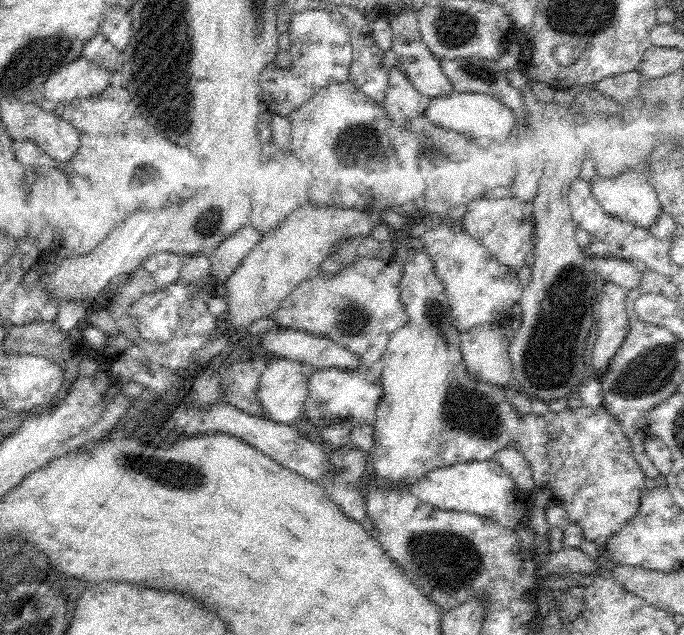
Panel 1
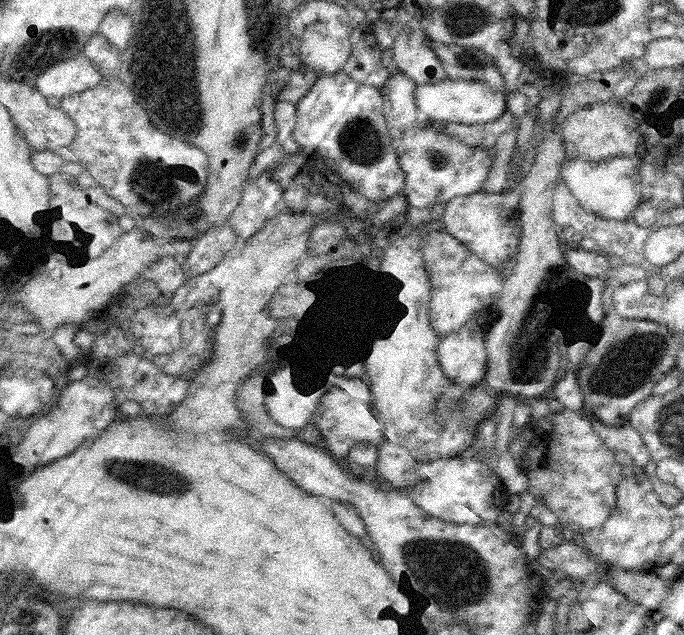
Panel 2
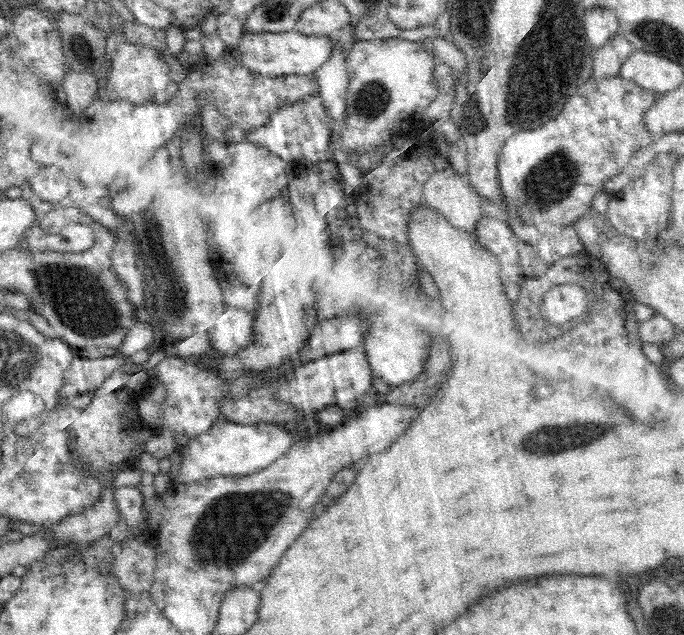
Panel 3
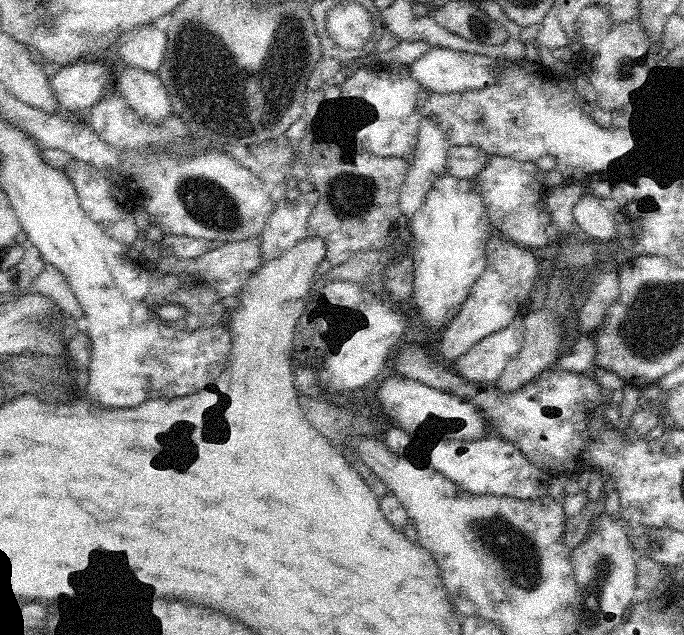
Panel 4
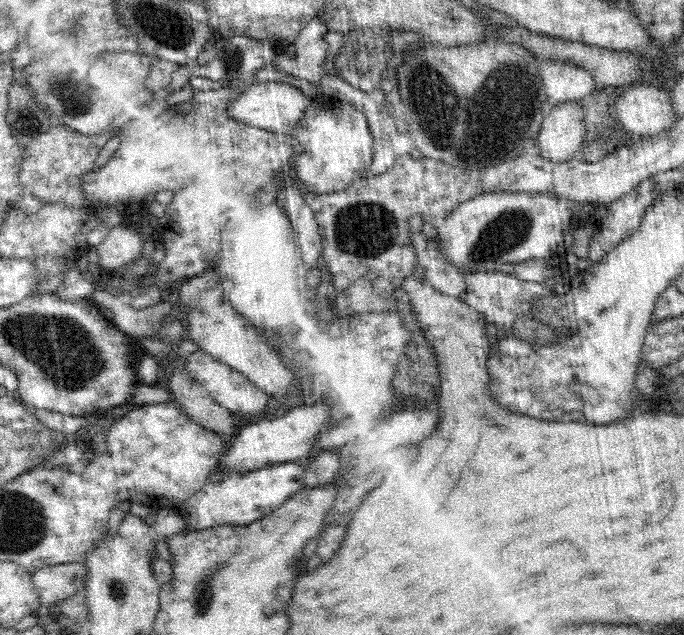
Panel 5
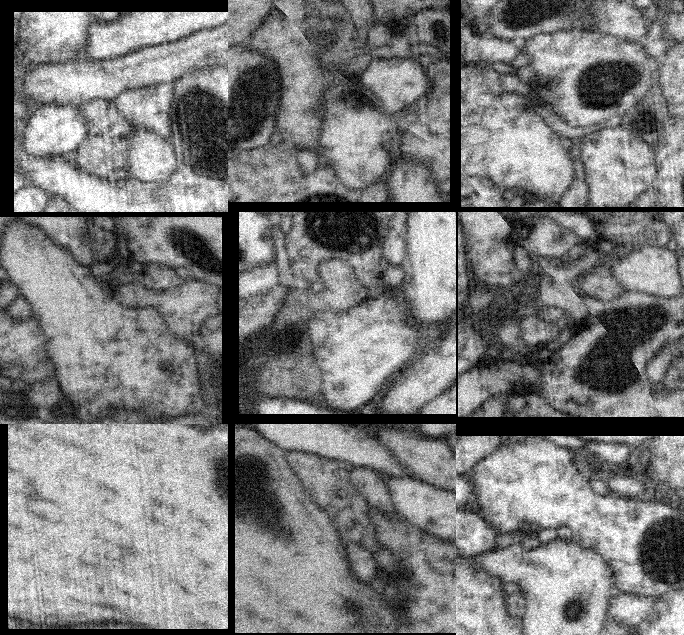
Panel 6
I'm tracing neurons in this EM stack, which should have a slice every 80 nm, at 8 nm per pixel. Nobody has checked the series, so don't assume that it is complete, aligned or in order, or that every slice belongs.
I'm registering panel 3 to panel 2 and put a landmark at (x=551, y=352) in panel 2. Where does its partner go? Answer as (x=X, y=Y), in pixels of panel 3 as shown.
(x=153, y=293)

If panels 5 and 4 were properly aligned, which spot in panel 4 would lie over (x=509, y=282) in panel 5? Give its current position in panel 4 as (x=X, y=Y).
(x=212, y=258)

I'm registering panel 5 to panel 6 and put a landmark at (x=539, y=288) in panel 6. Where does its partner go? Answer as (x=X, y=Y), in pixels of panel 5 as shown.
(x=148, y=281)

